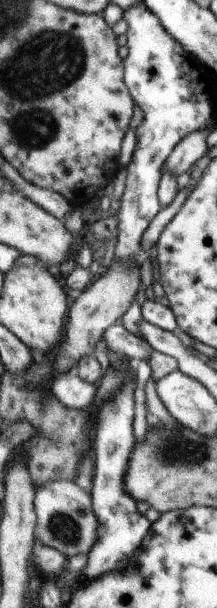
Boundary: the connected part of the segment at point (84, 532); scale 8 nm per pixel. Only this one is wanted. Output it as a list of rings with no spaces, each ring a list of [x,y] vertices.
[[[56,480],[42,488],[37,488],[35,512],[37,515],[36,536],[44,546],[52,546],[60,550],[68,559],[78,554],[88,556],[92,548],[96,546],[100,522],[94,512],[91,492],[84,490],[76,482]]]

